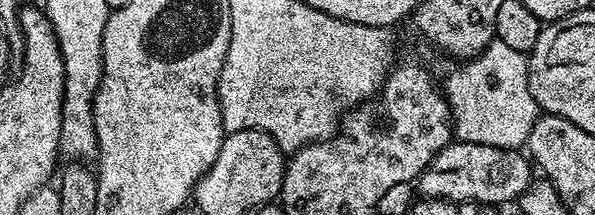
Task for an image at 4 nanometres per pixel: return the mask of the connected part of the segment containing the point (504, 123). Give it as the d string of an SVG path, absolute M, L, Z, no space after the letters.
M495 39L483 53L478 53L459 65L462 66L447 75L446 85L444 84L444 96L446 102L450 104L453 136L459 141L471 141L488 147L521 150L540 116L538 104L536 99L532 99L532 91L528 83L530 67L527 54L512 51L512 47Z

